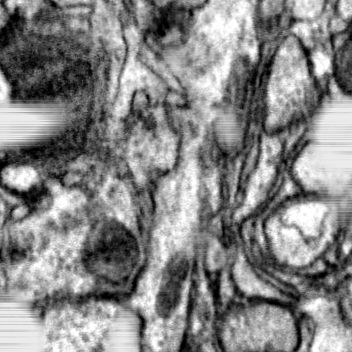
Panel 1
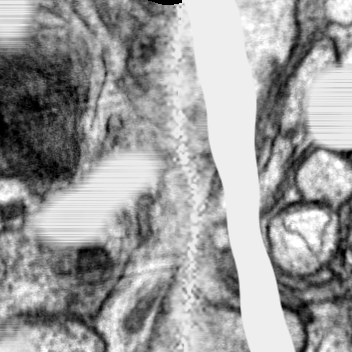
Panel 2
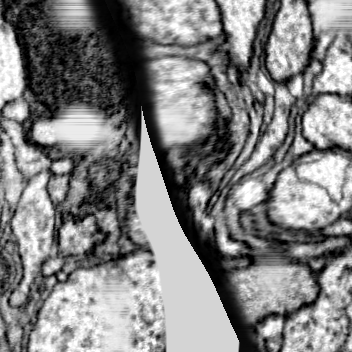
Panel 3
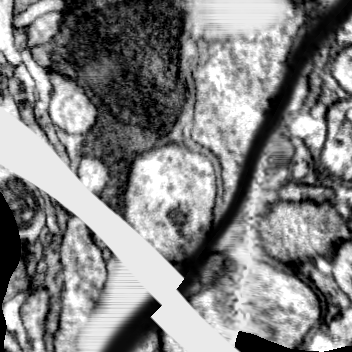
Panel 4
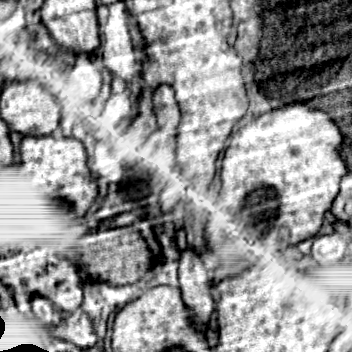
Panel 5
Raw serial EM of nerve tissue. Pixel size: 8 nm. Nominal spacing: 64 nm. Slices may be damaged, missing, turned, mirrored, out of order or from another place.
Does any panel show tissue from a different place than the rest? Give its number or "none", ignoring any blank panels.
none

